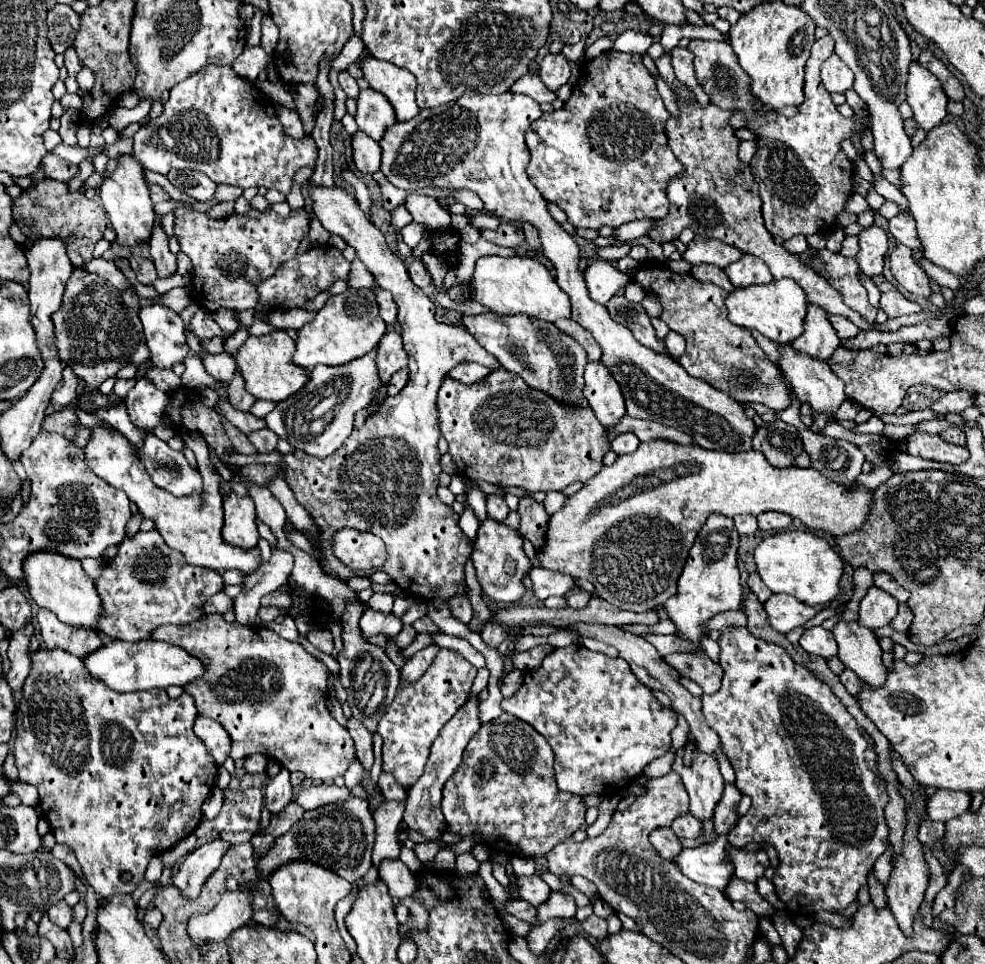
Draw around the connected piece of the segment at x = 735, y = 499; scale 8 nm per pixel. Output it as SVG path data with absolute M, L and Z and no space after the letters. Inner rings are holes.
M652 439L640 443L636 453L618 455L618 459L602 467L602 471L588 481L576 495L568 497L566 505L548 521L546 545L538 553L540 565L552 571L566 573L574 579L588 579L600 599L626 611L650 611L662 607L666 599L676 593L676 581L684 569L686 557L694 539L710 513L736 517L742 513L760 515L764 511L778 511L800 519L812 531L824 531L832 537L852 533L866 523L866 513L874 503L874 489L842 487L828 481L818 469L778 469L772 467L764 453L722 453L708 451L698 445L678 445L666 439Z

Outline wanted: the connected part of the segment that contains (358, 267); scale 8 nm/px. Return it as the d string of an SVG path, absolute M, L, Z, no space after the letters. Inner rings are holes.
M354 259L350 275L348 275L348 281L350 281L348 285L352 289L370 289L374 285L374 275L362 265L362 261Z

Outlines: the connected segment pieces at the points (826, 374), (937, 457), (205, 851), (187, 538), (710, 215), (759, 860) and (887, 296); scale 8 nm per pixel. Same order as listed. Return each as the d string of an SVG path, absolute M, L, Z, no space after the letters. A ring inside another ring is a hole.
M776 343L776 347L778 347L778 353L780 353L778 367L780 367L784 379L792 385L796 399L800 403L808 403L812 407L812 411L814 411L814 417L826 413L830 423L838 423L836 413L838 413L840 405L846 401L844 383L830 371L828 363L826 361L814 361L812 357L806 357L806 353L798 353L792 347L792 343L786 343L786 345L778 345Z
M930 433L908 435L908 453L942 463L954 463L954 465L960 465L968 459L966 447L950 445L940 435L930 435Z
M216 835L214 839L198 845L196 849L192 849L180 869L176 869L172 881L174 885L188 897L198 897L202 883L218 869L222 855L226 853L226 849L230 849L230 843L224 841L220 835Z
M94 427L92 437L86 445L86 465L104 481L114 485L116 489L122 489L130 501L134 501L144 517L150 517L156 521L156 529L164 537L166 545L172 549L180 551L190 565L198 567L208 567L218 573L228 571L228 569L238 569L244 577L254 573L262 565L262 555L258 547L252 549L238 549L230 543L224 541L222 537L222 495L220 495L220 475L216 473L214 465L210 463L208 457L208 447L206 441L202 441L202 435L194 433L180 433L184 443L194 451L198 469L204 477L204 493L198 497L174 497L166 493L164 489L158 489L150 475L146 473L144 465L140 459L134 455L130 449L130 443L124 435L120 433L110 433L104 427Z
M694 103L680 105L680 117L668 119L668 145L678 161L686 167L686 171L678 181L670 183L670 211L664 219L656 221L656 227L648 233L648 237L656 243L666 243L678 237L684 227L690 227L696 235L702 237L716 237L738 247L744 253L760 257L770 267L774 279L794 279L806 291L810 301L826 309L830 315L842 315L860 329L872 329L870 323L866 323L856 311L848 309L842 303L834 287L830 287L814 269L802 265L796 255L788 253L784 247L778 247L772 235L766 231L760 213L762 201L758 197L758 183L754 181L750 167L738 159L740 141L734 137L734 129L728 125L730 115L730 111L722 111L716 105L708 105L702 109L698 103Z
M732 845L726 847L728 853L732 855L732 861L734 861L734 867L736 867L736 875L744 881L752 881L756 883L758 877L764 875L766 867L768 867L768 857L764 851L742 851L742 849L736 849Z
M898 289L882 293L880 307L888 317L902 317L902 315L910 315L910 313L922 313L920 305L906 299Z

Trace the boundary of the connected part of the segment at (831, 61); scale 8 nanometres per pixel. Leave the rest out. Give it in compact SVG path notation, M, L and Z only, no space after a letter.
M832 53L822 63L822 83L830 93L844 93L852 87L852 81L854 73L844 65L844 61L836 53Z

